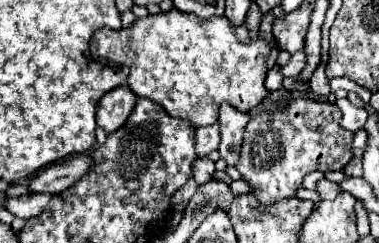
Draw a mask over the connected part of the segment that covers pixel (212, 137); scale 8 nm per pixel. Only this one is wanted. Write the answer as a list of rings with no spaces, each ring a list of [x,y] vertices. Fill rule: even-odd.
[[[218,123],[208,125],[208,127],[198,127],[194,137],[196,137],[196,151],[198,151],[198,155],[206,157],[210,151],[218,149],[218,143],[220,143]]]

